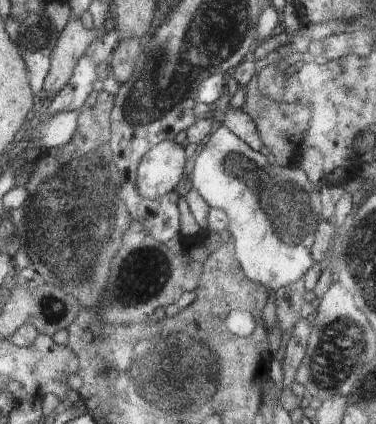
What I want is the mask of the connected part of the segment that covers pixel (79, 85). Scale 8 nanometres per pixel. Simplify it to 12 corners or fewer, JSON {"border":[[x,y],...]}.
{"border":[[85,53],[69,83],[56,94],[45,118],[81,110],[98,79]]}

